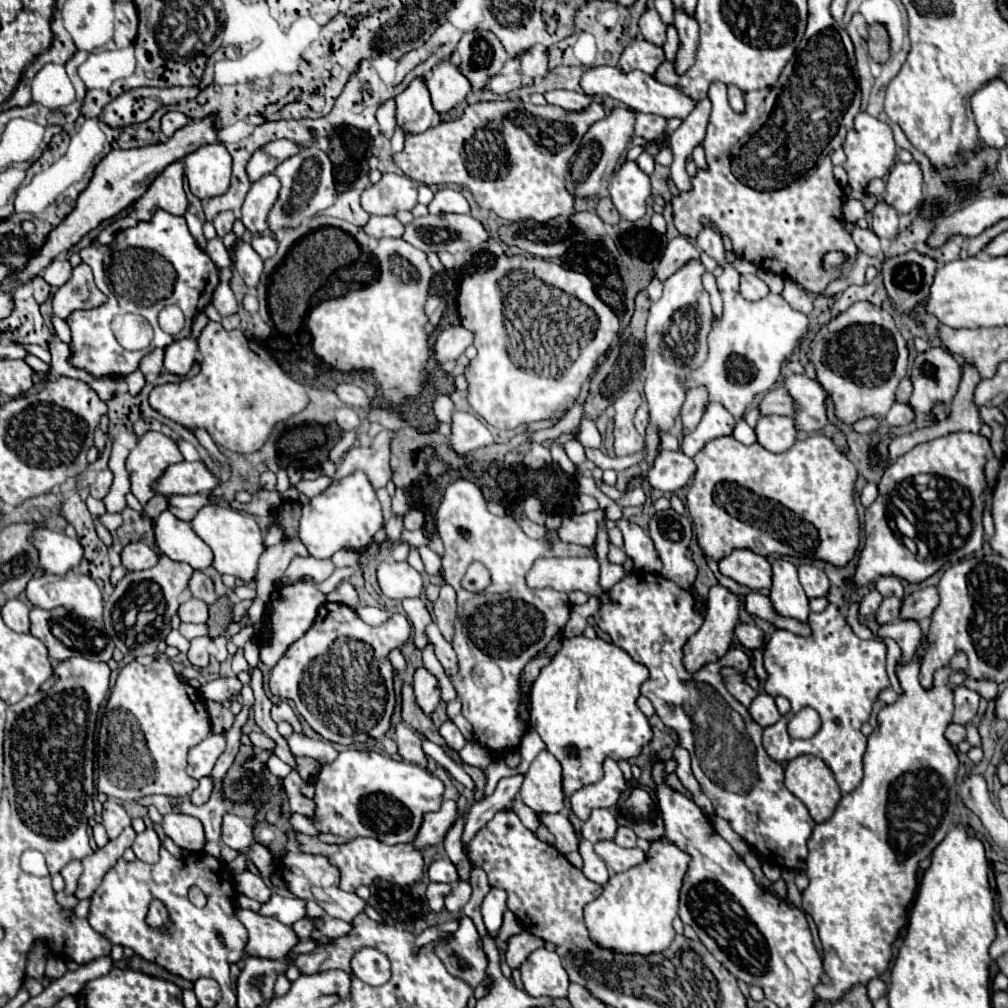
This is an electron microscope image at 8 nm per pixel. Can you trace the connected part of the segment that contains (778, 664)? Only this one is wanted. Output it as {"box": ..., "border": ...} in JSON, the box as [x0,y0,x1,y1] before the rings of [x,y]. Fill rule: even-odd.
{"box":[763,604,891,794],"border":[[[833,604],[821,614],[811,612],[809,626],[813,628],[809,638],[801,638],[787,630],[775,630],[765,646],[765,668],[769,672],[765,690],[773,696],[785,696],[791,702],[791,710],[777,724],[765,728],[763,746],[775,762],[789,762],[803,754],[821,758],[833,772],[841,792],[849,794],[863,778],[861,758],[867,738],[861,734],[861,724],[869,720],[879,692],[891,686],[885,672],[887,646],[881,640],[857,638]],[[805,706],[813,706],[819,712],[823,726],[809,740],[793,740],[787,734],[787,722]]]}

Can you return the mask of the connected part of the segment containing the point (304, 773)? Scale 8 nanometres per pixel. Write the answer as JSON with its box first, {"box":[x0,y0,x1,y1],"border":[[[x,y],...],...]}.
{"box":[295,757,321,782],"border":[[[295,757],[295,764],[297,764],[297,770],[305,782],[309,782],[321,770],[321,764],[317,760],[311,760],[311,758]]]}

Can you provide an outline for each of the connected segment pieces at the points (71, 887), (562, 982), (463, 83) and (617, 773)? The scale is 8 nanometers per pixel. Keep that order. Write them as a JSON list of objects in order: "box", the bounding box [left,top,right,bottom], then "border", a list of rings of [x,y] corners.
[{"box":[61,860,81,894],"border":[[[71,860],[69,862],[69,866],[65,866],[63,870],[61,870],[61,876],[65,878],[65,882],[67,882],[67,886],[65,886],[65,892],[67,894],[73,894],[75,892],[75,886],[77,886],[77,876],[81,874],[81,868],[79,868],[79,860]]]},{"box":[521,950,569,1000],"border":[[[535,950],[521,966],[521,978],[529,996],[549,996],[553,1000],[567,996],[569,978],[555,952]]]},{"box":[427,60,471,114],"border":[[[443,60],[441,64],[437,64],[437,68],[433,68],[427,88],[431,94],[433,110],[437,110],[437,114],[451,112],[457,104],[465,100],[471,90],[467,78],[459,74],[457,64],[451,60]]]},{"box":[569,758,628,822],"border":[[[607,758],[603,768],[605,768],[603,780],[599,780],[597,784],[585,786],[581,790],[575,790],[573,796],[569,798],[571,810],[581,822],[585,822],[589,818],[591,810],[595,810],[595,808],[615,807],[621,792],[628,788],[623,772],[619,770],[615,760]]]}]

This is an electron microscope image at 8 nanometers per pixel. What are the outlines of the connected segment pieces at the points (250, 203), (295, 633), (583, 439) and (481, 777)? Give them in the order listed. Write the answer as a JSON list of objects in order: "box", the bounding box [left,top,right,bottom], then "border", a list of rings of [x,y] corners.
[{"box":[241,174,279,234],"border":[[[267,174],[261,184],[253,184],[243,206],[241,206],[241,222],[251,234],[261,234],[267,230],[267,214],[277,200],[279,194],[279,180],[273,174]]]},{"box":[259,582,325,670],"border":[[[297,582],[293,586],[279,586],[271,594],[271,610],[269,610],[269,620],[267,620],[271,638],[267,638],[269,644],[263,644],[259,650],[259,656],[269,670],[279,662],[281,654],[285,654],[285,650],[311,628],[311,624],[315,622],[317,610],[323,604],[325,604],[325,596],[311,582]]]},{"box":[579,418,601,448],"border":[[[581,418],[581,434],[579,434],[579,442],[585,448],[599,448],[601,446],[601,436],[597,432],[597,426],[593,420],[589,418]]]},{"box":[463,766,487,800],"border":[[[463,766],[465,768],[465,772],[473,778],[473,782],[475,782],[475,788],[477,788],[477,792],[475,792],[475,800],[481,800],[483,798],[483,788],[485,788],[485,784],[487,784],[487,774],[485,774],[485,770],[481,770],[481,768],[473,768],[473,766]]]}]

